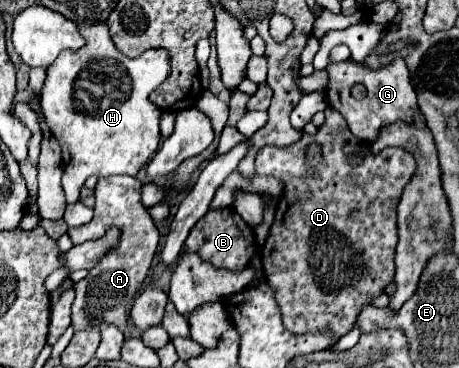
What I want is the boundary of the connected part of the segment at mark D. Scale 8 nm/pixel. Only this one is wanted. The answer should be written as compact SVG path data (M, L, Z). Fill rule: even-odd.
M325 108L325 124L315 134L303 132L297 144L285 148L261 148L255 158L255 168L257 174L271 174L285 184L277 204L277 216L285 216L281 222L271 226L261 248L265 282L271 286L277 306L281 308L283 326L291 334L329 332L335 338L347 334L353 328L361 308L369 306L373 298L381 296L395 278L395 246L399 240L397 204L405 184L413 176L413 156L401 148L385 148L375 154L369 144L361 144L361 140L349 132L345 118L337 110ZM313 143L323 146L323 160L315 170L310 171L306 164L306 148ZM353 152L365 152L359 164L349 160L349 154L353 156ZM297 200L299 210L287 210L291 204L297 204ZM353 212L359 212L357 220L351 218Z

